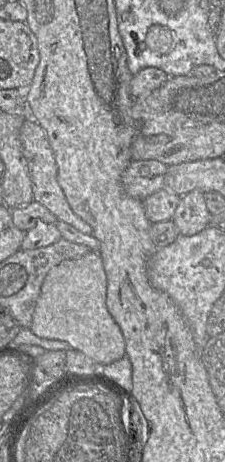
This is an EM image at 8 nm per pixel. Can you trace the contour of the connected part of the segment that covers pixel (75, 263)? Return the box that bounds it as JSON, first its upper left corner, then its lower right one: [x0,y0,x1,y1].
[29,251,126,364]

